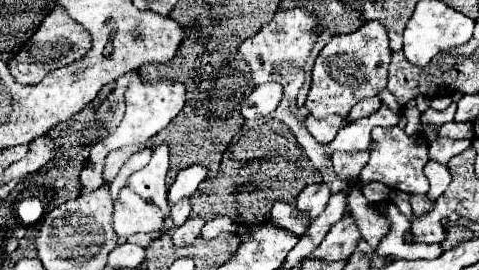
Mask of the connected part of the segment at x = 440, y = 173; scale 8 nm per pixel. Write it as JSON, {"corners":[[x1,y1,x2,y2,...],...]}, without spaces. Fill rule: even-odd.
{"corners":[[429,161,429,163,425,165,425,175,427,175,429,183,431,183,431,189,429,189,429,193,427,193,429,199,439,197,439,195,447,189,447,185,451,183,451,173,449,173,447,165,441,165,441,163,437,163,437,161]]}

